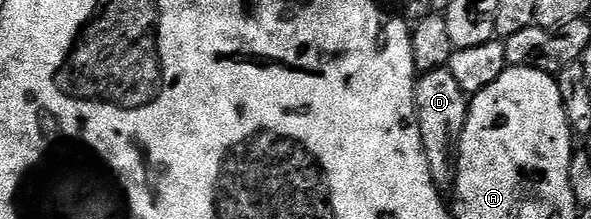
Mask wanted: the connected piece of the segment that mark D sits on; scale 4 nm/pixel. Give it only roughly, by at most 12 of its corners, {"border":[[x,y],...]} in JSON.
{"border":[[449,69],[421,72],[414,112],[432,181],[458,175],[470,99]]}

